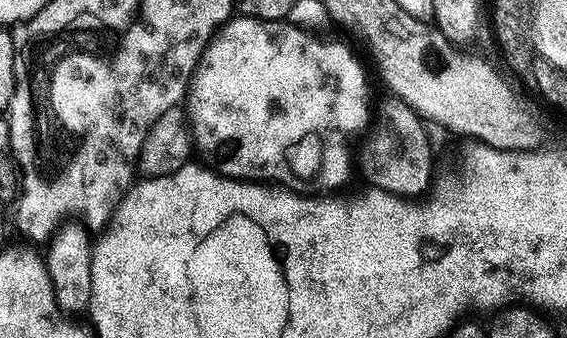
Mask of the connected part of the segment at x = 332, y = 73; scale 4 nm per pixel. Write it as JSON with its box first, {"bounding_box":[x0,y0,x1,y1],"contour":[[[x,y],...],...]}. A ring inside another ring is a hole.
{"bounding_box":[186,17,370,193],"contour":[[[233,17],[213,35],[194,69],[192,79],[188,83],[186,116],[195,154],[200,154],[201,157],[199,156],[199,158],[216,174],[224,175],[227,179],[267,181],[269,184],[283,185],[301,193],[332,193],[343,188],[340,186],[348,179],[348,142],[351,141],[352,134],[360,126],[363,128],[370,119],[368,79],[364,76],[363,65],[356,60],[355,53],[346,44],[323,43],[322,40],[316,38],[320,37],[287,21],[253,19],[251,17]]]}

